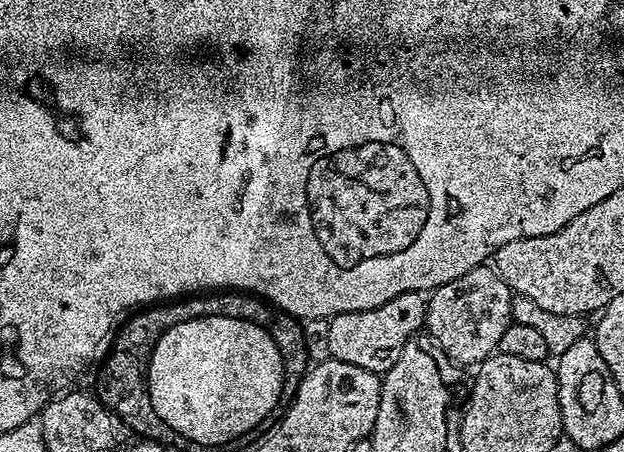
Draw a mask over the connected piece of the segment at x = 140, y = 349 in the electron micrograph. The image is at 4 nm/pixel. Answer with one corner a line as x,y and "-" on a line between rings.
199,291
185,297
175,297
169,301
142,307
129,318
130,322
117,330
113,338
114,346
110,354
102,361
102,370
98,373
96,396
111,413
121,417
131,434
150,433
159,428
160,422
154,415
150,402
150,392
146,389
146,370
150,356
166,329
172,328
178,321
187,321
197,317
231,317
242,319
242,296
238,291

